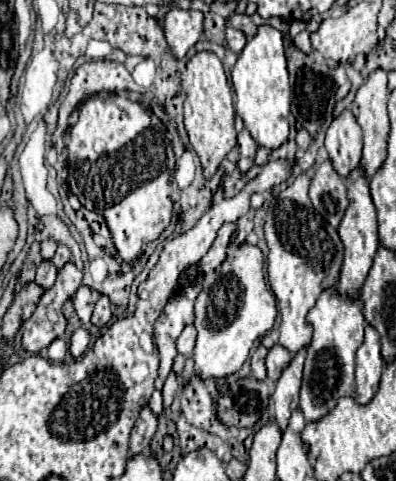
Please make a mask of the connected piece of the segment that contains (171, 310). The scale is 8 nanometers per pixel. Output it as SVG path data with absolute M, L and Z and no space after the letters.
M186 287L176 291L170 303L164 307L164 313L154 323L154 343L160 353L160 371L156 379L156 389L162 389L166 377L172 371L172 361L176 357L176 339L182 329L194 321L194 299L200 293L198 287Z

